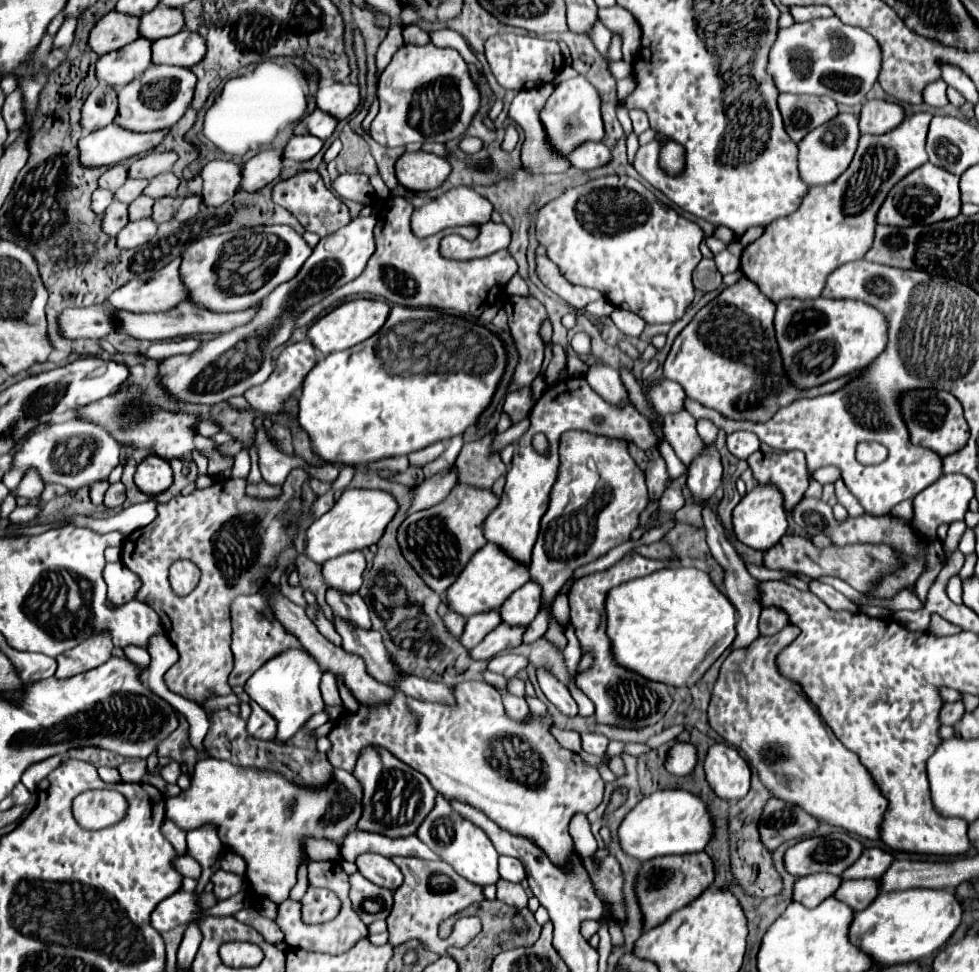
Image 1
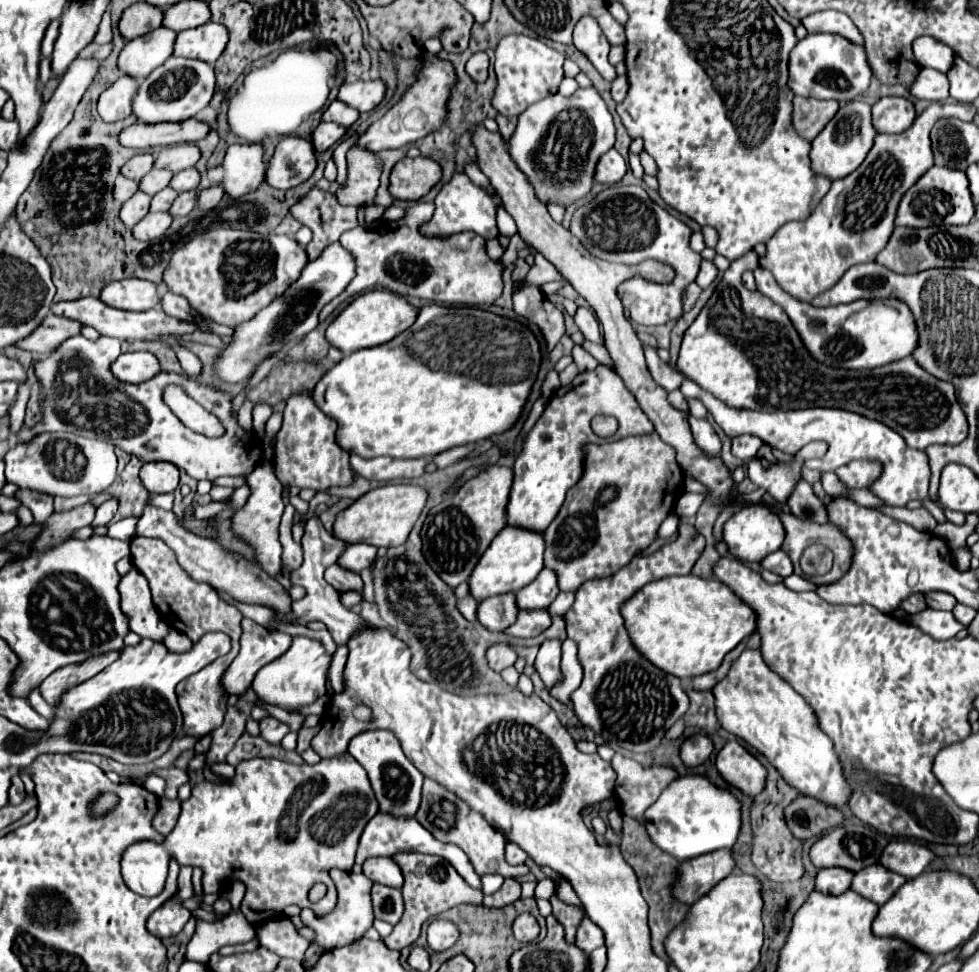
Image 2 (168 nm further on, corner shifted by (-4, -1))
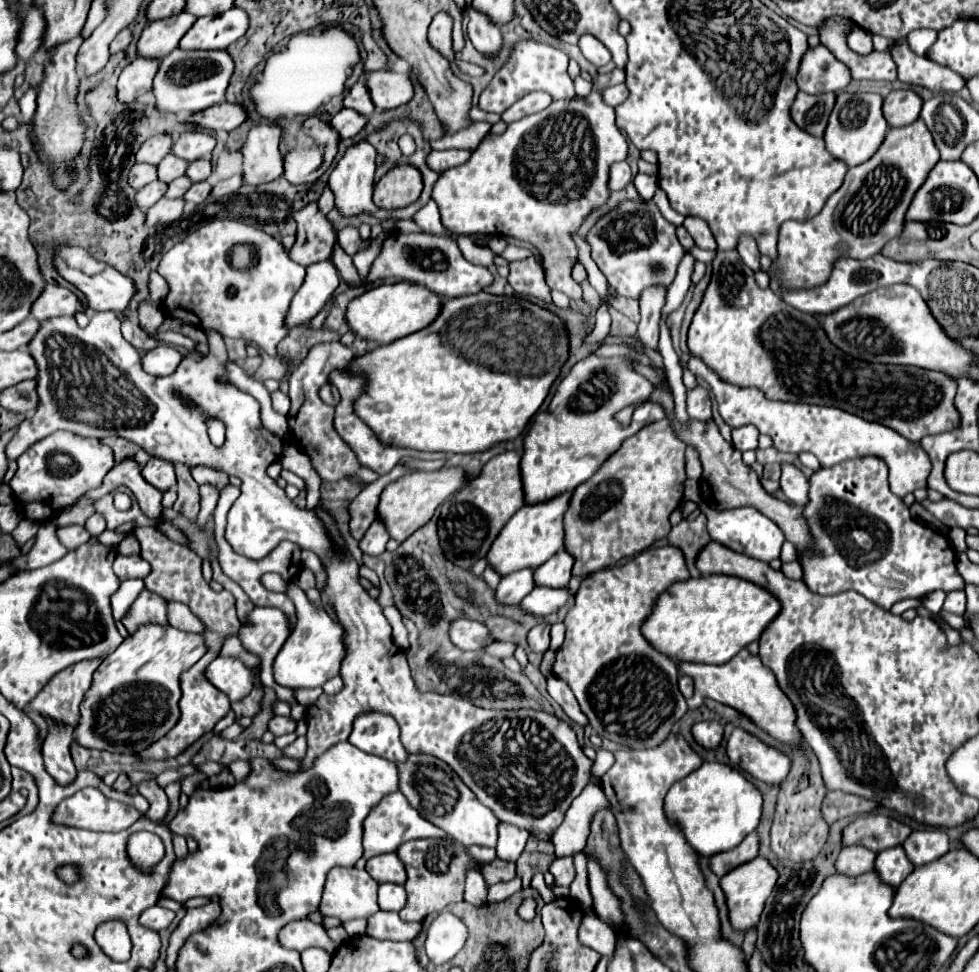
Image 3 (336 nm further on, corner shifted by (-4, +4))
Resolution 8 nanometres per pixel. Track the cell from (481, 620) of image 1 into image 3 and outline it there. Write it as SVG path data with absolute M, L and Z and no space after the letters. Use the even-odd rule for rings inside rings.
M524 569L524 571L514 571L512 575L502 577L496 593L498 599L508 605L518 605L536 587L536 583L532 583L532 575L534 571Z

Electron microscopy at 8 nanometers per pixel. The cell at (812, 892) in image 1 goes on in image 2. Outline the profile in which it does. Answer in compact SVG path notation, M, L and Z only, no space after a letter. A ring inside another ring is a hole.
M824 868L816 876L816 890L818 892L830 892L830 894L840 894L850 888L852 882L852 872L844 868Z

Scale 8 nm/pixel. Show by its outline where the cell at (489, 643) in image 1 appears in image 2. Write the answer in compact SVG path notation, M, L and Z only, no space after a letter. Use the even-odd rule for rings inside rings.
M532 610L532 612L520 612L518 620L504 630L504 634L514 638L534 638L542 634L550 626L548 610Z

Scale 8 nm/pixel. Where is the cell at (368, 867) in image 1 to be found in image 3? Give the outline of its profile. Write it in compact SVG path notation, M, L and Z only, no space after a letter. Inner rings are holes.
M384 853L368 859L366 871L376 879L378 883L404 883L406 881L406 869L404 863L400 863L396 853Z

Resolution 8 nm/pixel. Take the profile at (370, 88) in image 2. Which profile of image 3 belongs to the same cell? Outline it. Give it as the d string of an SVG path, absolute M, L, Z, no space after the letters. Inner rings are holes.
M390 69L376 71L366 81L372 101L378 109L396 109L400 105L406 105L414 97L414 87L410 81L410 75L400 75Z

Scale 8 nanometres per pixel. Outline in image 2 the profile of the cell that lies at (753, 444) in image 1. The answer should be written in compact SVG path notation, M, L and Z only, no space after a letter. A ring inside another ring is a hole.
M742 434L742 436L736 436L732 438L732 454L740 460L752 460L756 458L760 446L764 442L752 434Z

